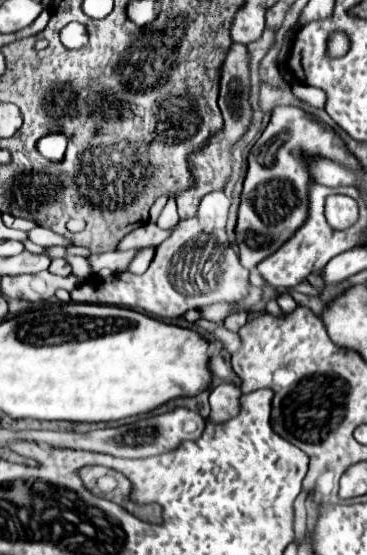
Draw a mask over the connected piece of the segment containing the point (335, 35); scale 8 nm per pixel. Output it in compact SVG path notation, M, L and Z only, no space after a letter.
M332 32L330 38L328 38L328 46L326 46L326 54L330 58L338 58L338 56L344 56L350 48L350 40L344 32Z

